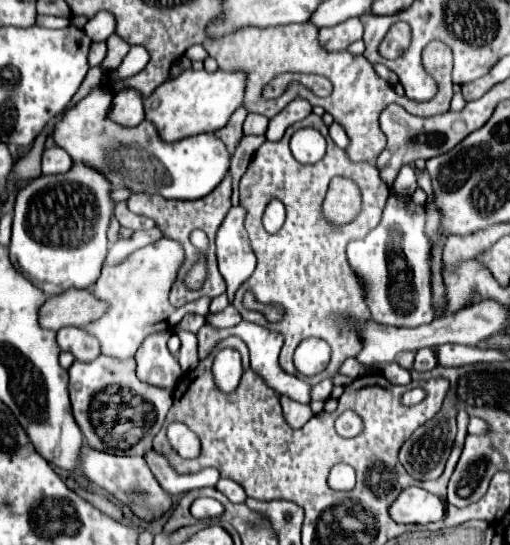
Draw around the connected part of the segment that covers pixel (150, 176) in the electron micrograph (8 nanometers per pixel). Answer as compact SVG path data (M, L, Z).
M97 85L77 105L67 109L61 121L55 123L51 137L57 147L65 149L71 155L71 159L75 163L81 163L81 165L87 165L87 167L99 171L101 175L105 175L105 179L113 187L117 187L117 183L121 183L123 187L131 189L133 193L151 193L151 195L161 195L165 199L201 199L201 197L209 195L221 183L221 179L227 175L229 153L227 153L223 141L219 141L213 133L193 135L193 137L185 137L185 139L167 143L159 137L155 125L147 119L141 121L137 127L125 127L125 125L119 125L113 119L109 119L111 99L113 99L113 91L107 85Z

